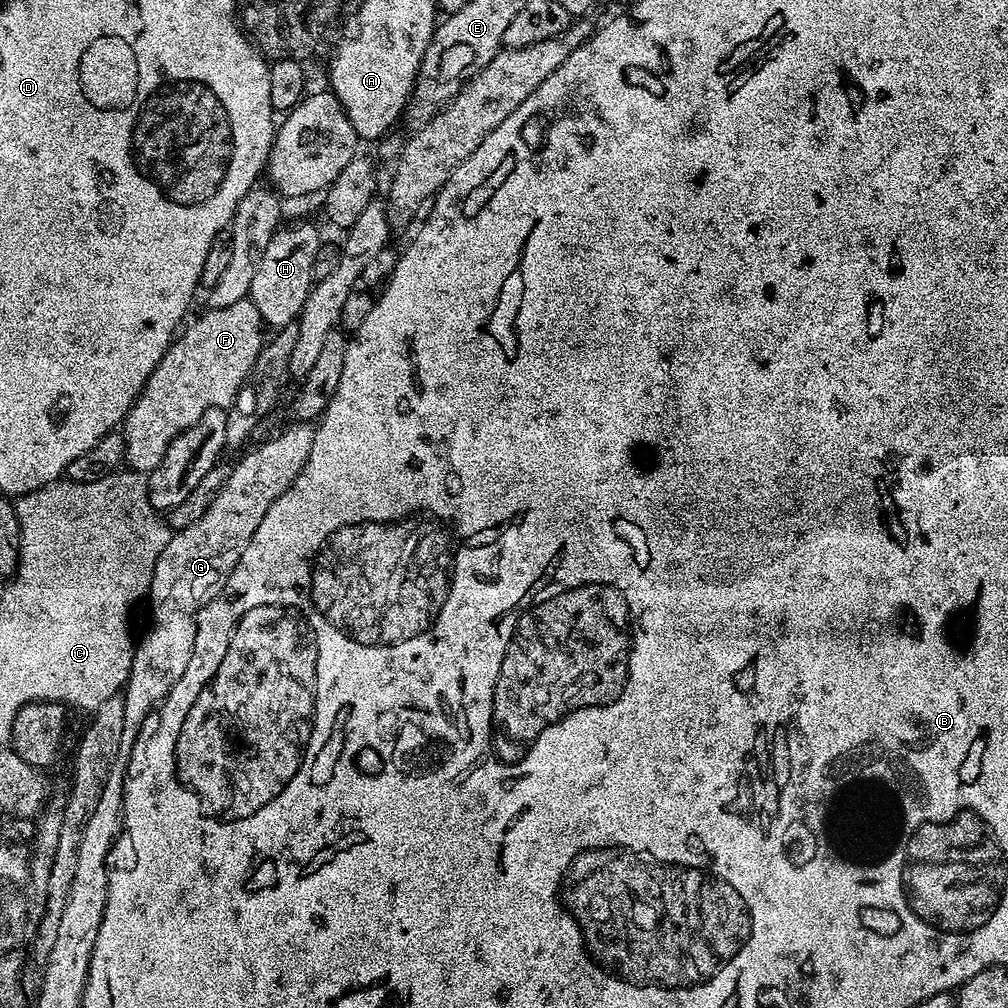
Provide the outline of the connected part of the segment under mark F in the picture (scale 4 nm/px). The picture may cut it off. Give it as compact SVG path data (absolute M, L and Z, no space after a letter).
M251 299L234 302L234 306L208 308L188 329L186 328L173 339L162 362L158 362L158 366L154 366L150 378L146 378L138 398L132 403L132 409L124 415L122 425L124 464L131 471L145 474L153 472L158 466L158 462L162 462L170 442L174 442L174 438L178 434L182 434L194 422L198 422L198 418L202 418L202 414L206 414L206 410L211 408L227 410L231 407L241 386L246 382L255 359L258 358L260 348L266 343L264 319L258 314Z

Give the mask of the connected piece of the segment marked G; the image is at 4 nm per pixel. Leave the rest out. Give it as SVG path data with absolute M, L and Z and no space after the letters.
M292 422L286 432L280 433L265 444L258 445L257 448L250 449L236 465L234 463L231 465L222 490L218 490L210 506L206 506L206 514L202 514L198 522L173 531L170 542L162 550L154 566L154 574L146 597L148 625L145 626L144 633L141 636L139 633L135 641L128 683L122 689L126 710L122 734L122 742L125 746L135 744L138 733L143 729L140 727L143 726L144 719L148 715L148 719L153 715L154 709L168 695L174 682L178 682L178 678L182 678L182 674L186 672L190 654L194 652L196 617L199 616L200 610L223 590L229 574L234 570L234 566L238 566L242 558L242 550L246 550L250 538L254 538L254 530L258 530L262 518L266 518L266 510L270 510L272 503L292 485L294 478L298 478L302 466L306 466L306 458L310 456L310 446L314 446L315 433L316 429L311 423Z

